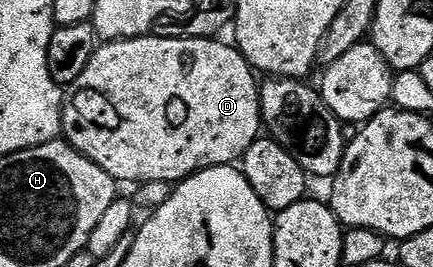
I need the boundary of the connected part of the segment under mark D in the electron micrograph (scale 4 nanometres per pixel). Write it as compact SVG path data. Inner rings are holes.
M134 37L128 41L109 41L100 44L95 50L93 59L89 59L89 67L81 71L79 78L72 85L66 86L63 99L62 136L67 144L73 146L79 153L84 153L90 161L97 163L101 171L115 178L116 182L135 181L169 181L178 183L186 177L199 173L202 169L212 169L215 165L229 165L238 162L248 147L257 140L261 133L261 118L259 116L259 87L256 70L252 69L243 54L234 44L226 45L223 39L209 37Z

